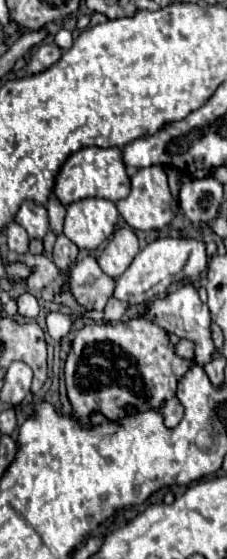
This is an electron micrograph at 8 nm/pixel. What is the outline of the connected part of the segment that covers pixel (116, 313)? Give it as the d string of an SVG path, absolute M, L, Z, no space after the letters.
M111 297L109 303L105 305L105 311L103 311L105 313L105 321L119 321L123 317L123 313L127 311L127 307L129 307L127 303Z

